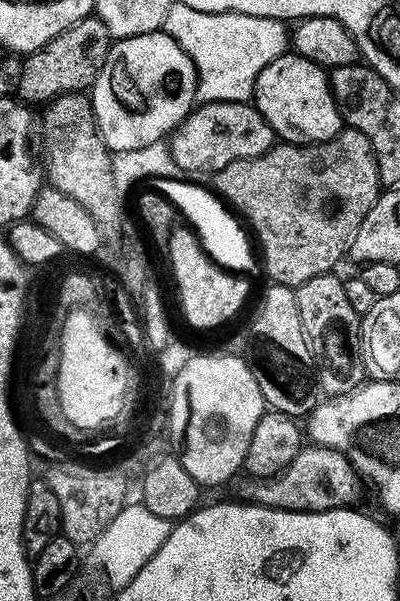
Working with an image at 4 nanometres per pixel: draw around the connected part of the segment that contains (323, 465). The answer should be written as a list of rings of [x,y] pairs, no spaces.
[[[302,445],[282,471],[269,478],[241,476],[232,483],[236,497],[251,506],[266,506],[291,512],[323,512],[348,507],[357,498],[359,479],[352,464],[332,446]]]

